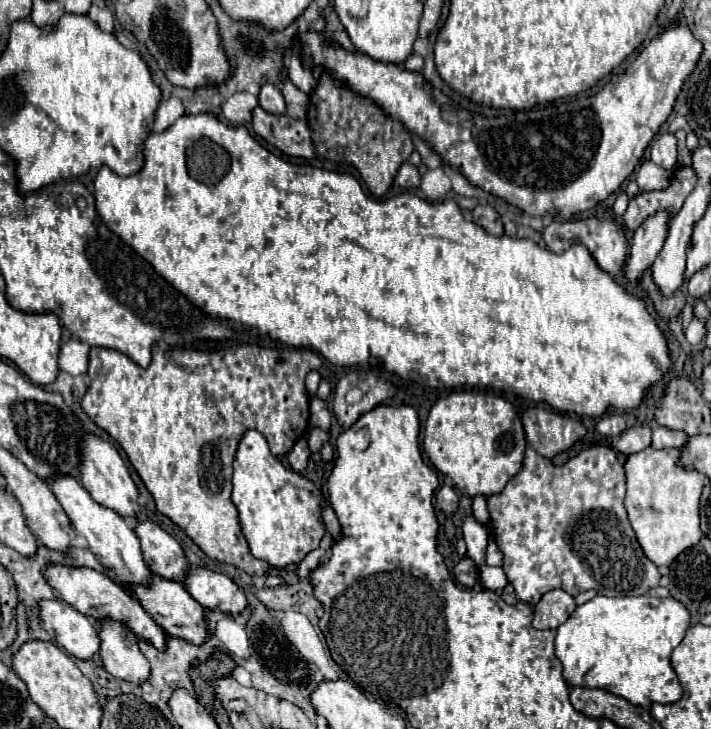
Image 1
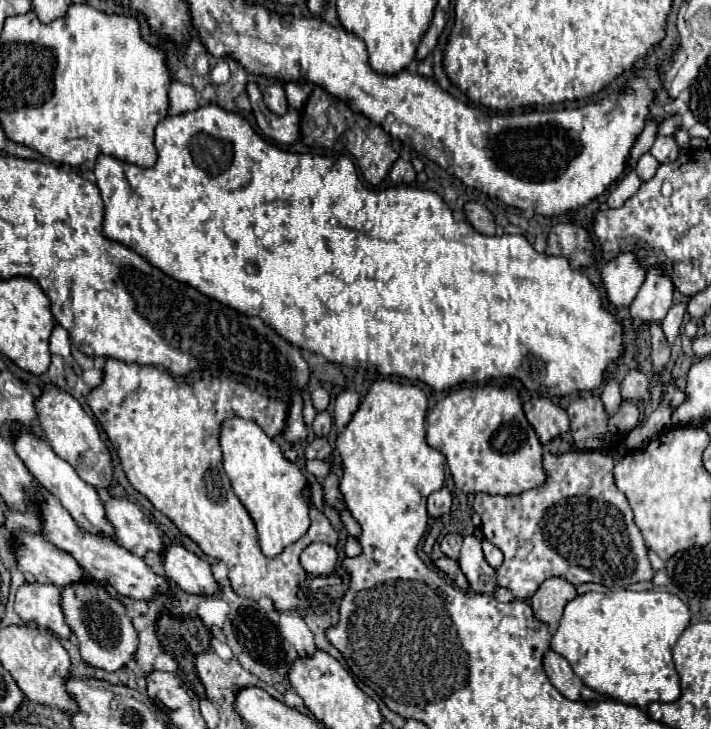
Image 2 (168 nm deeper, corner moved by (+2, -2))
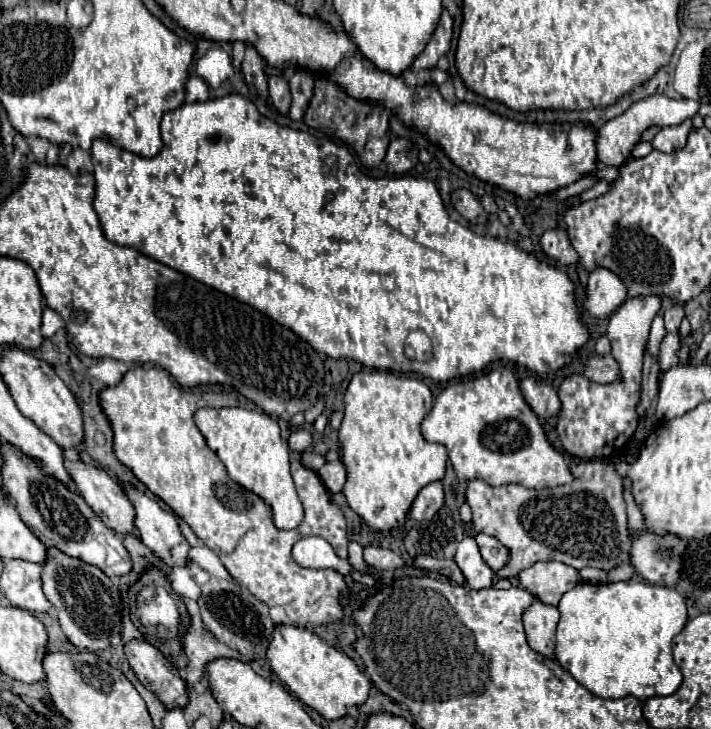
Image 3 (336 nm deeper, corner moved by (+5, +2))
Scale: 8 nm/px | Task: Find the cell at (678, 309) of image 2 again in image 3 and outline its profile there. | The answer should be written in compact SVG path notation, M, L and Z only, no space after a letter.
M656 315L654 321L652 321L652 327L650 327L648 341L646 341L646 353L652 355L654 359L658 359L658 349L660 349L660 343L662 343L664 335L666 335L664 319L662 319L662 315Z

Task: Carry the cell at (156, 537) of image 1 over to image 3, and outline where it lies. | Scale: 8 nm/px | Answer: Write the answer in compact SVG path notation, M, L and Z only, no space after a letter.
M64 461L66 465L66 471L70 473L70 479L76 483L76 489L78 493L82 493L82 499L88 503L88 507L102 519L102 523L118 533L132 533L138 537L138 531L134 527L134 507L132 503L128 501L122 485L118 481L114 481L114 477L96 467L94 463L86 463L86 461Z

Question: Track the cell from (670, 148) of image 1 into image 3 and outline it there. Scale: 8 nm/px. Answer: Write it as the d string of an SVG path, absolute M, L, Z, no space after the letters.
M684 121L682 125L672 125L672 127L662 127L658 135L652 139L652 147L662 151L662 153L672 153L678 151L686 145L688 131L690 131L690 121Z

